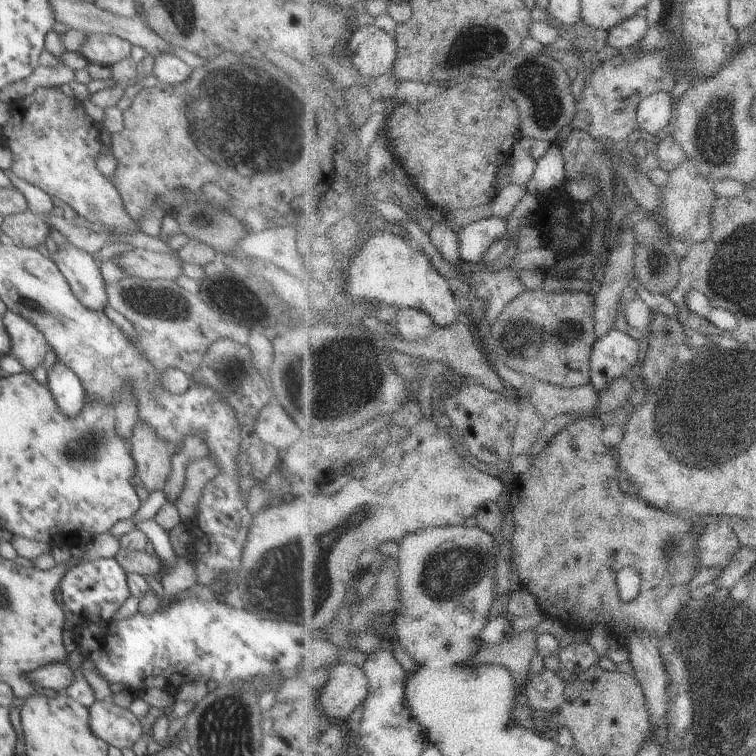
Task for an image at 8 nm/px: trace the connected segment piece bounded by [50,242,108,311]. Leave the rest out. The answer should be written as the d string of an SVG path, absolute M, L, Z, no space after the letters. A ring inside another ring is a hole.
M67 242L58 247L50 258L82 304L90 309L104 311L108 305L106 283L92 255Z

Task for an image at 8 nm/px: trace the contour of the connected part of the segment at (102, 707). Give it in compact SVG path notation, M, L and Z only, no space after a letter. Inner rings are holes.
M112 699L95 702L89 707L92 733L109 747L132 748L143 731L139 719L129 709L121 708Z

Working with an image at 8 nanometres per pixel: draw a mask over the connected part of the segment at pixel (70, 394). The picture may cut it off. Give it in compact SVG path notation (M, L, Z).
M57 360L54 367L49 370L46 387L51 402L58 406L64 417L76 419L86 406L88 398L80 380L70 368L61 364L61 361Z

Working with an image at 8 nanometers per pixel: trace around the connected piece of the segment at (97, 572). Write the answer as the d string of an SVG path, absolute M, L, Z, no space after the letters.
M100 558L94 562L75 565L65 571L60 580L60 603L65 610L80 616L85 623L110 621L131 595L127 574L115 558Z

